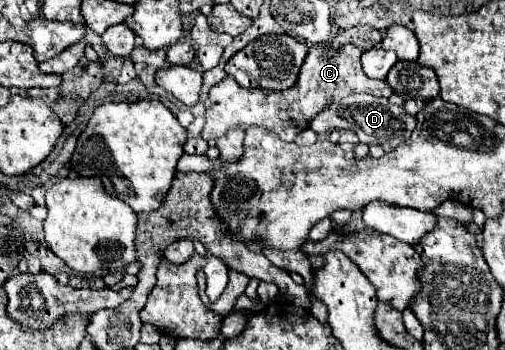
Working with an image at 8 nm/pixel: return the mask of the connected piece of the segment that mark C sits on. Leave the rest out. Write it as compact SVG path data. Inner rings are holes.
M314 45L302 65L302 71L298 75L298 83L290 91L272 93L272 91L246 91L244 87L238 87L234 79L224 77L218 85L210 89L210 99L206 105L206 125L202 129L202 139L220 139L230 129L242 127L244 131L248 127L264 127L278 135L282 141L294 141L300 131L304 131L310 121L322 111L322 107L334 99L342 99L352 93L368 93L374 97L390 97L392 91L386 87L386 81L374 81L364 75L360 65L362 51L354 45L344 45L338 53L330 51L330 45L318 47Z

